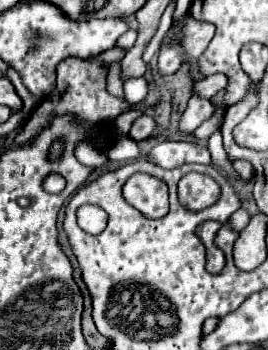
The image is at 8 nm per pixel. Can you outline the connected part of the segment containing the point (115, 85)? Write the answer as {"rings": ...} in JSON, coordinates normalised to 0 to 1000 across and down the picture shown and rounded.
{"rings":[[[418,180],[410,214],[403,214],[403,260],[425,277],[455,277],[463,254],[455,254],[455,231],[448,231],[448,180]]]}

